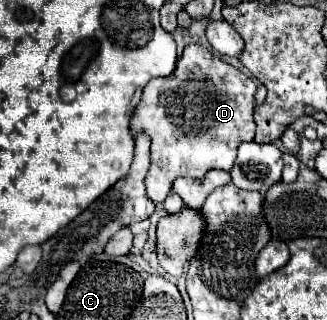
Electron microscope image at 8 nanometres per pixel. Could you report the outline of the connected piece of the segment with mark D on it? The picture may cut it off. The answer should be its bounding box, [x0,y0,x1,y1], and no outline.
[131,44,257,204]

